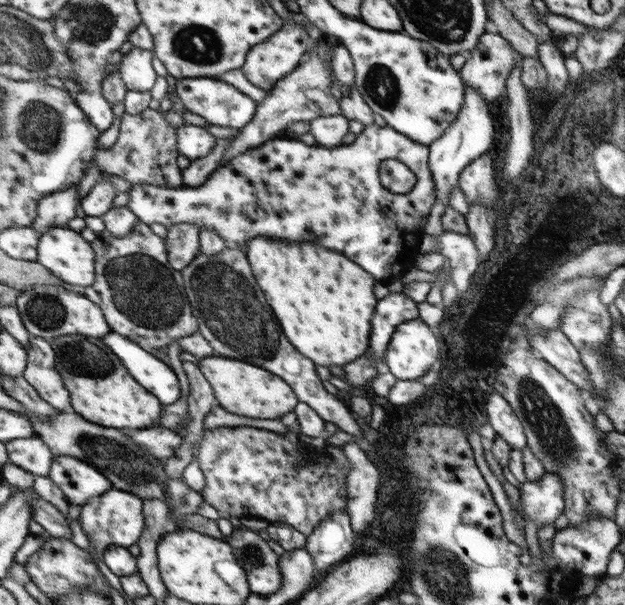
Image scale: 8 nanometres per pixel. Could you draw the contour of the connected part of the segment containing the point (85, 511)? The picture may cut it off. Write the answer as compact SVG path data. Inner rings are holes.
M111 488L107 493L93 497L89 503L81 505L77 518L82 531L89 537L98 555L103 554L109 546L131 547L139 543L144 535L144 499L132 492Z

